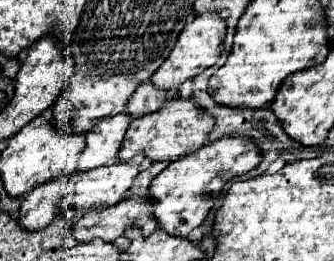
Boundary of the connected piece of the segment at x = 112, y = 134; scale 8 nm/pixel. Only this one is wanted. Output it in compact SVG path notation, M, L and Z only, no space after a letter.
M115 114L97 122L87 134L87 146L79 158L77 170L91 170L113 162L119 154L125 130L129 128L131 114Z

